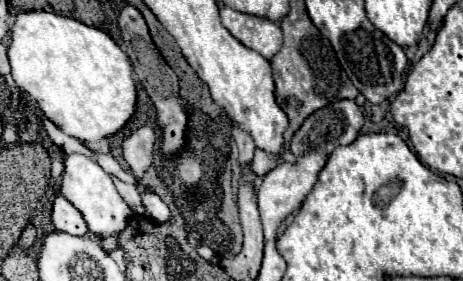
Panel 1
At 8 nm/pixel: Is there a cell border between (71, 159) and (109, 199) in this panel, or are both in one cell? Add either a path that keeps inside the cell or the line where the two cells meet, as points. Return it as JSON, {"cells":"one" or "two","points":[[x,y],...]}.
{"cells":"one","points":[[89,183]]}

